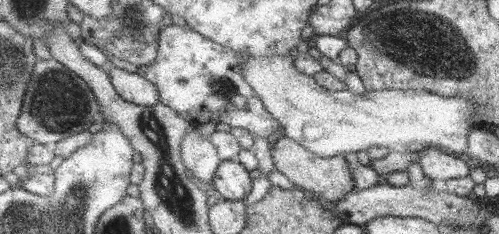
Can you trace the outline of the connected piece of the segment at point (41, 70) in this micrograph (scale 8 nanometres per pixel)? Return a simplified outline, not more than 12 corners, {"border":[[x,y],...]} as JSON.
{"border":[[40,59],[17,126],[55,146],[101,118],[83,78]]}

